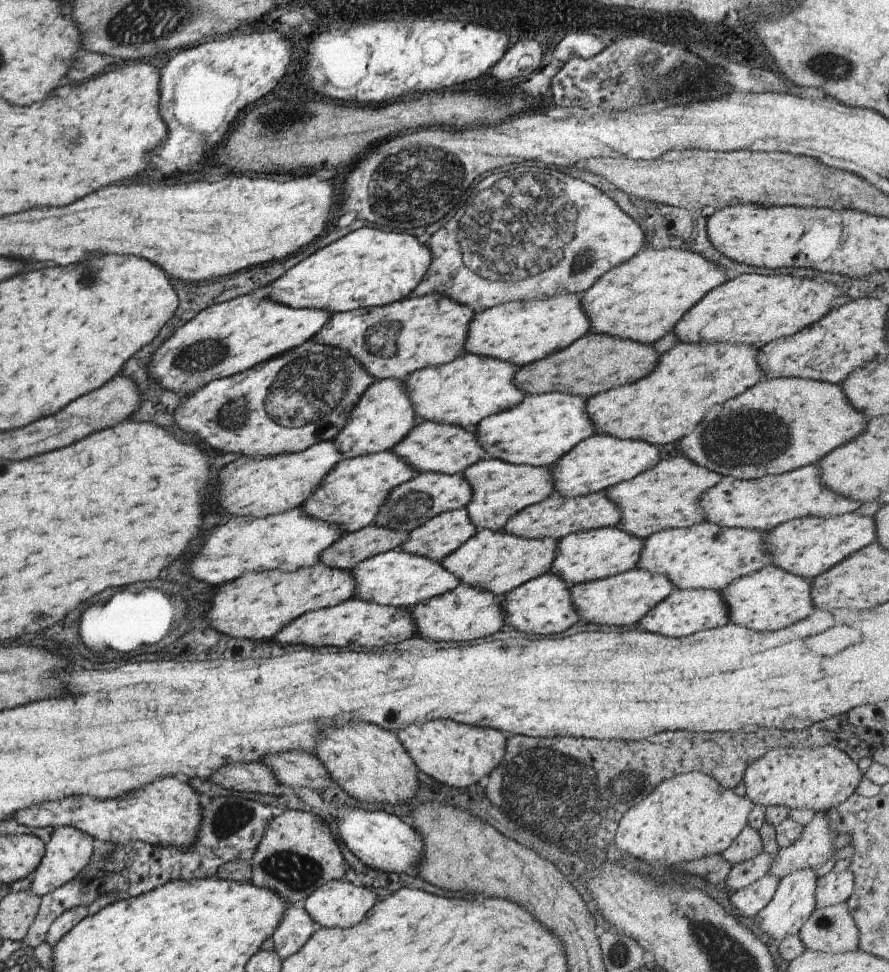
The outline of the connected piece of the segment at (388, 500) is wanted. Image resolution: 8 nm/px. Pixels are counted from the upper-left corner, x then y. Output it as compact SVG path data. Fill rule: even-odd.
M416 473L413 477L388 490L383 502L378 506L372 518L372 524L378 527L408 533L423 521L439 513L464 507L470 499L469 483L462 474L455 473Z

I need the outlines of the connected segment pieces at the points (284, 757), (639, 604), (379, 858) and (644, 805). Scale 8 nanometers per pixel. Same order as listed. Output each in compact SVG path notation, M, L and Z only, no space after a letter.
M287 751L268 755L261 763L273 771L285 791L293 788L315 788L321 792L333 782L322 762L311 753Z
M633 568L604 579L570 585L568 591L577 616L583 622L599 626L631 626L652 606L661 602L673 587L665 575Z
M339 806L340 814L335 818L343 844L363 863L376 871L407 873L417 876L415 868L421 860L423 842L421 836L401 822L397 816L381 810L363 810Z
M692 771L666 779L621 818L615 848L647 864L676 865L721 854L748 824L754 804L722 787L714 778Z

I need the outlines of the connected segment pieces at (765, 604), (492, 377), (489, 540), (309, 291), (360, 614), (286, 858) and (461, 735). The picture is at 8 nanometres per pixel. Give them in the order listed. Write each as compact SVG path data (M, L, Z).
M769 564L753 574L732 580L719 593L726 604L729 622L753 630L777 630L811 614L809 590L810 584L804 578Z
M464 352L451 362L414 370L402 381L418 422L457 425L469 430L483 417L521 402L525 394L512 383L516 370L510 362Z
M478 529L469 540L458 546L457 550L444 556L439 564L462 585L489 591L499 598L517 585L547 573L554 559L556 542L555 539L547 537L526 539L503 531Z
M361 227L313 252L294 264L279 278L257 290L263 299L292 309L317 309L340 313L367 307L388 305L405 297L423 278L430 263L428 248L405 233L383 232L377 228Z
M348 598L332 607L323 607L314 611L307 611L294 618L285 626L282 626L271 638L277 645L285 646L333 646L333 648L363 648L373 646L381 648L385 644L393 644L399 641L407 641L415 636L416 628L412 623L409 610L389 605L368 603L356 598Z
M287 809L281 815L273 817L269 821L260 838L250 862L252 868L251 883L253 886L274 891L284 902L292 905L294 902L307 898L308 894L311 894L325 882L343 879L348 870L345 859L326 821L311 811Z
M449 720L409 724L407 728L397 732L397 738L421 772L451 788L467 788L471 784L477 784L499 764L505 748L505 738L499 730L465 726Z

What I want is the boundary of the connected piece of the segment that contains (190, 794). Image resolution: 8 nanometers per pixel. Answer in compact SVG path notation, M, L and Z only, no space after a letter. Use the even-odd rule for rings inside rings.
M175 777L162 778L153 781L151 785L145 785L143 789L137 789L130 793L125 793L116 799L99 800L89 798L89 796L73 796L73 798L63 798L57 802L43 802L41 806L33 806L29 810L21 810L14 818L19 824L32 827L51 826L51 828L60 826L74 826L79 830L85 831L85 834L93 835L100 842L112 842L124 844L131 841L141 841L150 845L159 845L162 847L188 847L192 844L198 828L202 821L202 807L199 805L199 793L184 779L179 781Z

